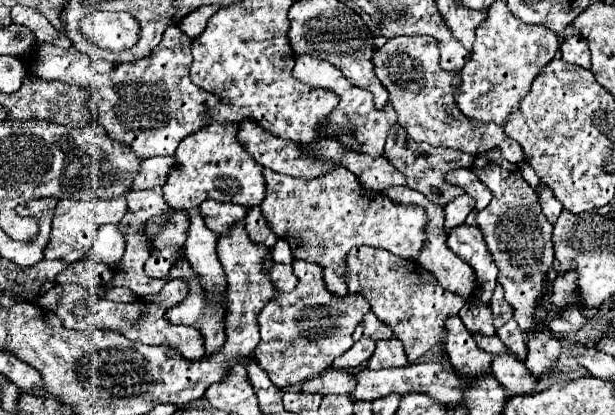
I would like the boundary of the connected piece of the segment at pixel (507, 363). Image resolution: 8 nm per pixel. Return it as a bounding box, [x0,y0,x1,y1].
[493,354,537,394]

